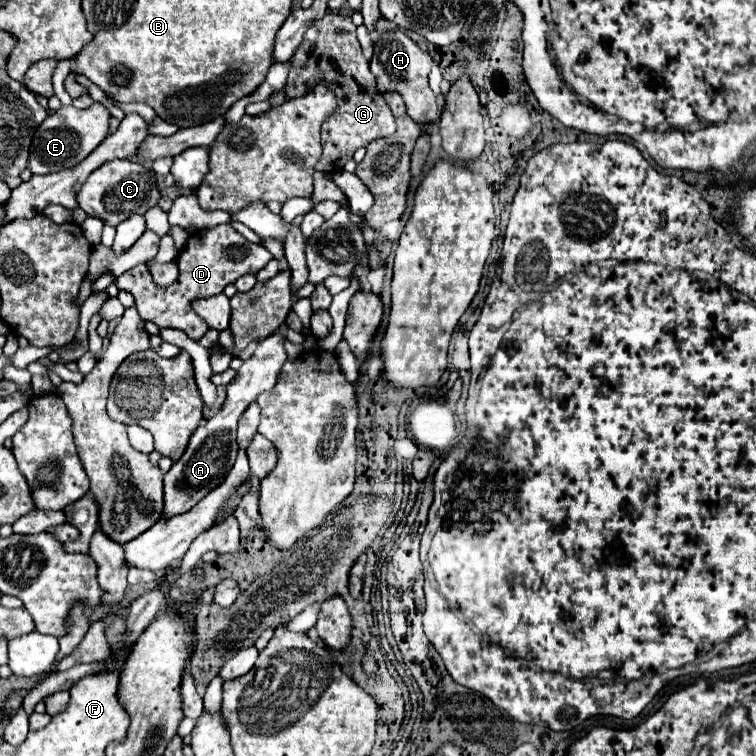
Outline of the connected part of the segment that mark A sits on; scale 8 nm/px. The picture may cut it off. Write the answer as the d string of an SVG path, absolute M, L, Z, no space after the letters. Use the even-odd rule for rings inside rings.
M281 334L261 340L257 350L253 352L253 356L249 360L245 360L239 370L235 370L237 374L227 384L227 396L225 396L221 410L193 432L185 454L165 474L165 512L163 512L163 516L175 516L175 514L187 512L203 496L207 496L207 492L211 492L213 488L217 488L223 482L223 478L235 464L235 456L237 456L237 420L247 410L247 406L257 400L257 396L261 392L267 392L275 386L281 366L287 360L283 342L285 342L285 338Z

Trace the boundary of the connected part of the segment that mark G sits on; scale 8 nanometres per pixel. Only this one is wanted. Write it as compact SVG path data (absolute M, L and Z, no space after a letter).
M345 10L327 12L305 32L303 42L297 46L291 60L289 78L285 84L285 100L305 96L307 88L317 86L317 82L333 88L337 96L335 112L321 126L323 154L315 164L317 172L333 174L353 158L357 148L363 148L377 138L387 138L395 132L395 118L383 96L377 92L375 76L371 74L369 62L363 56L361 44L355 36L355 24Z

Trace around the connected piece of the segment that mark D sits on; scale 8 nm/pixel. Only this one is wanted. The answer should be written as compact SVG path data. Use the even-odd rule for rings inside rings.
M221 224L209 230L195 230L189 236L189 240L185 242L177 258L179 278L173 284L157 286L149 276L149 270L145 264L139 264L139 268L131 268L131 272L125 272L123 276L113 278L113 284L119 290L133 294L141 320L153 322L159 328L183 330L191 340L197 342L205 336L209 326L199 314L195 314L193 302L199 298L211 298L215 294L221 294L227 284L235 284L239 276L257 274L269 260L273 260L273 256L267 248L245 240L233 226Z

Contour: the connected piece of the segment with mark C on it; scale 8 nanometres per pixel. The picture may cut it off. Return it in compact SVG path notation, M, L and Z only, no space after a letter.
M113 160L97 168L87 182L77 192L79 206L95 218L101 218L109 226L117 226L119 222L131 218L133 214L145 214L149 208L157 206L161 194L155 184L155 174L147 166L131 160Z

